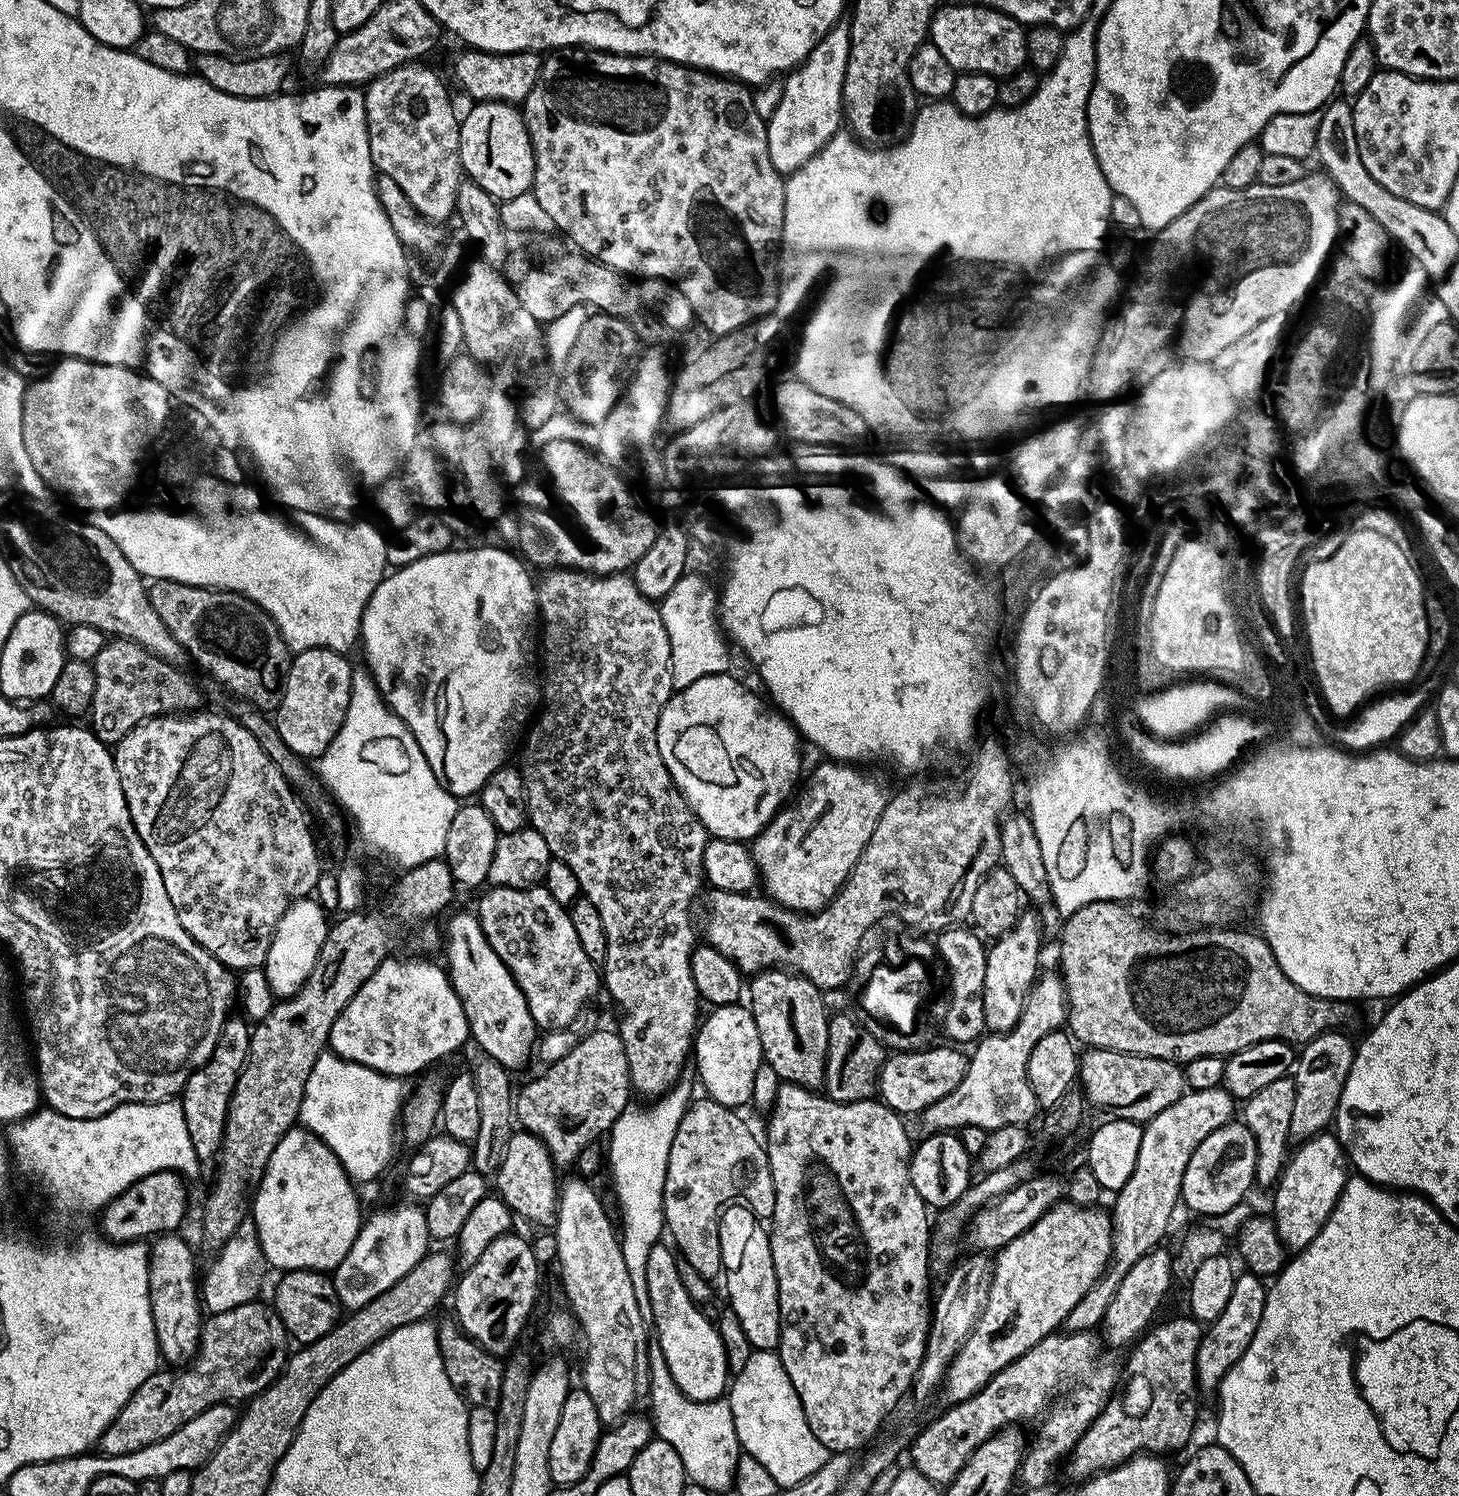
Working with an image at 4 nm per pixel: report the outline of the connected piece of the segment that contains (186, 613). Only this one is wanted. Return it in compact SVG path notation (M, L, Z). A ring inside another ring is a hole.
M173 580L155 581L148 588L148 597L158 618L162 618L170 634L174 634L176 641L184 646L189 661L193 660L202 671L209 672L218 683L225 684L236 698L243 698L261 710L277 708L284 693L284 678L292 664L293 653L276 623L259 606L236 592L195 588L189 584L176 584Z

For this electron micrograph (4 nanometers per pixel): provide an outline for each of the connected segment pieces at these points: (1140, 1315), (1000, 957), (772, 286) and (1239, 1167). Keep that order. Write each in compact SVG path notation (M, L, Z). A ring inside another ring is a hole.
M1157 1246L1152 1251L1142 1254L1142 1258L1138 1258L1138 1262L1134 1262L1134 1266L1130 1266L1126 1278L1122 1278L1122 1282L1118 1282L1118 1290L1106 1310L1102 1325L1103 1339L1109 1345L1112 1343L1116 1348L1125 1347L1124 1349L1127 1349L1129 1345L1139 1340L1157 1319L1157 1317L1155 1318L1156 1311L1159 1310L1164 1295L1171 1290L1172 1282L1174 1283L1173 1257L1173 1253L1171 1251L1168 1253L1164 1246Z
M1028 910L1021 911L1020 917L1014 922L1006 934L995 937L988 948L986 958L986 986L982 994L982 1006L986 1010L985 1029L989 1033L1008 1032L1020 1021L1024 1003L1028 1001L1028 993L1038 979L1040 968L1040 920Z
M566 48L556 50L540 65L540 77L524 99L522 115L528 128L528 137L534 150L534 178L531 192L546 214L554 218L554 226L573 240L575 247L585 256L610 266L629 277L668 280L690 298L697 317L716 332L717 337L728 336L751 324L762 316L775 313L780 299L778 279L778 249L784 234L785 177L774 168L767 146L765 117L760 117L747 87L738 80L718 76L707 70L690 68L661 60L659 56L623 56L617 52L599 52L597 48Z
M1242 1122L1223 1124L1194 1150L1180 1187L1183 1203L1204 1216L1220 1216L1230 1211L1247 1194L1248 1187L1253 1187L1255 1157L1254 1134L1250 1134L1248 1127Z

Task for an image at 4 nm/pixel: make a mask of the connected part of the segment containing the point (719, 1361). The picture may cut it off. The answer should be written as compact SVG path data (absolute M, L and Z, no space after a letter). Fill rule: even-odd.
M664 1242L652 1246L646 1265L646 1281L650 1297L649 1312L656 1337L670 1374L679 1390L694 1401L719 1399L728 1388L730 1373L726 1362L725 1347L715 1323L698 1309L695 1299L688 1296L677 1268L675 1251Z

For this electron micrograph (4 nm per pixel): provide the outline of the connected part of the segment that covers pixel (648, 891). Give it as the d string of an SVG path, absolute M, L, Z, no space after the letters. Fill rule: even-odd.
M553 568L541 576L544 577L541 580L539 577L536 584L536 606L539 623L544 623L544 637L541 635L538 640L542 649L542 707L539 709L540 721L527 729L529 732L524 740L524 753L518 761L520 777L524 783L528 820L531 827L536 828L542 838L546 838L546 846L552 851L553 857L566 862L566 866L574 870L574 878L578 878L583 899L594 902L602 917L608 943L602 965L602 984L606 992L608 988L614 1003L628 1008L620 1020L618 1033L625 1044L631 1087L644 1096L659 1098L676 1085L680 1073L689 1063L698 1021L702 1016L702 1001L694 986L694 974L690 972L690 958L698 943L698 928L697 925L696 928L692 925L692 903L700 892L700 884L705 883L702 854L710 839L710 833L696 816L696 811L673 784L670 770L666 770L666 762L662 762L662 754L658 750L658 718L674 691L670 638L666 638L666 626L662 626L659 607L641 594L631 575L593 576L590 572L578 572L575 568Z

